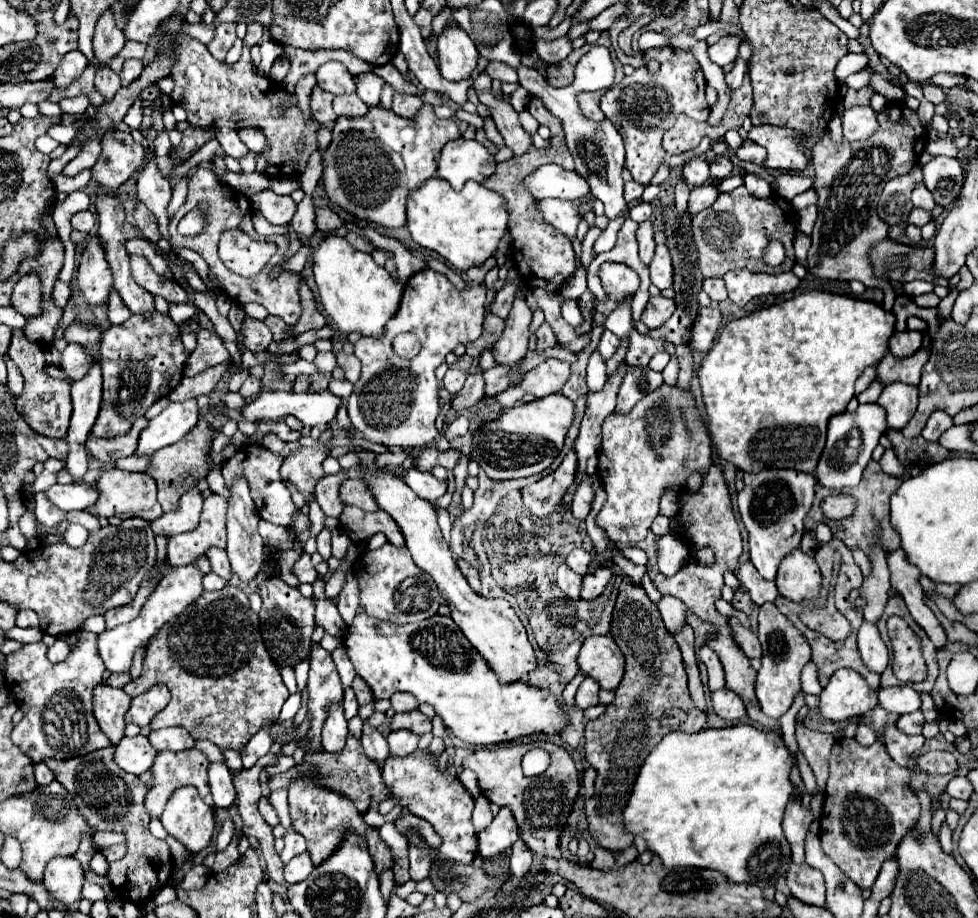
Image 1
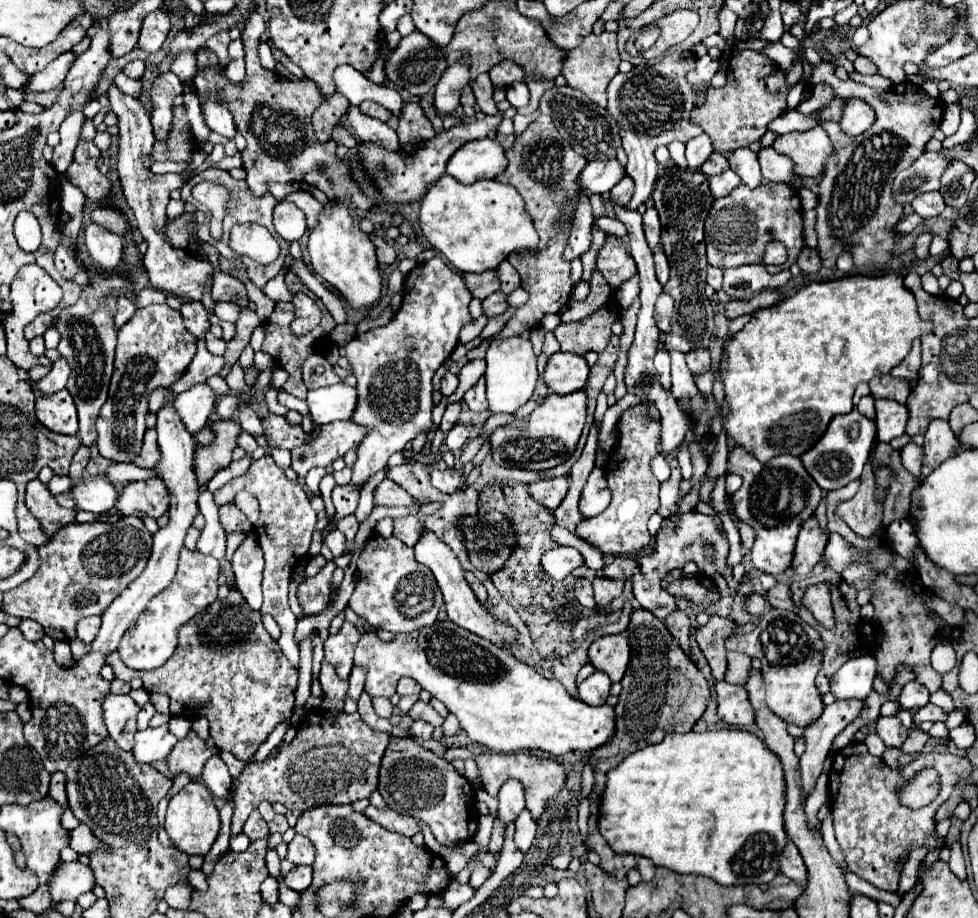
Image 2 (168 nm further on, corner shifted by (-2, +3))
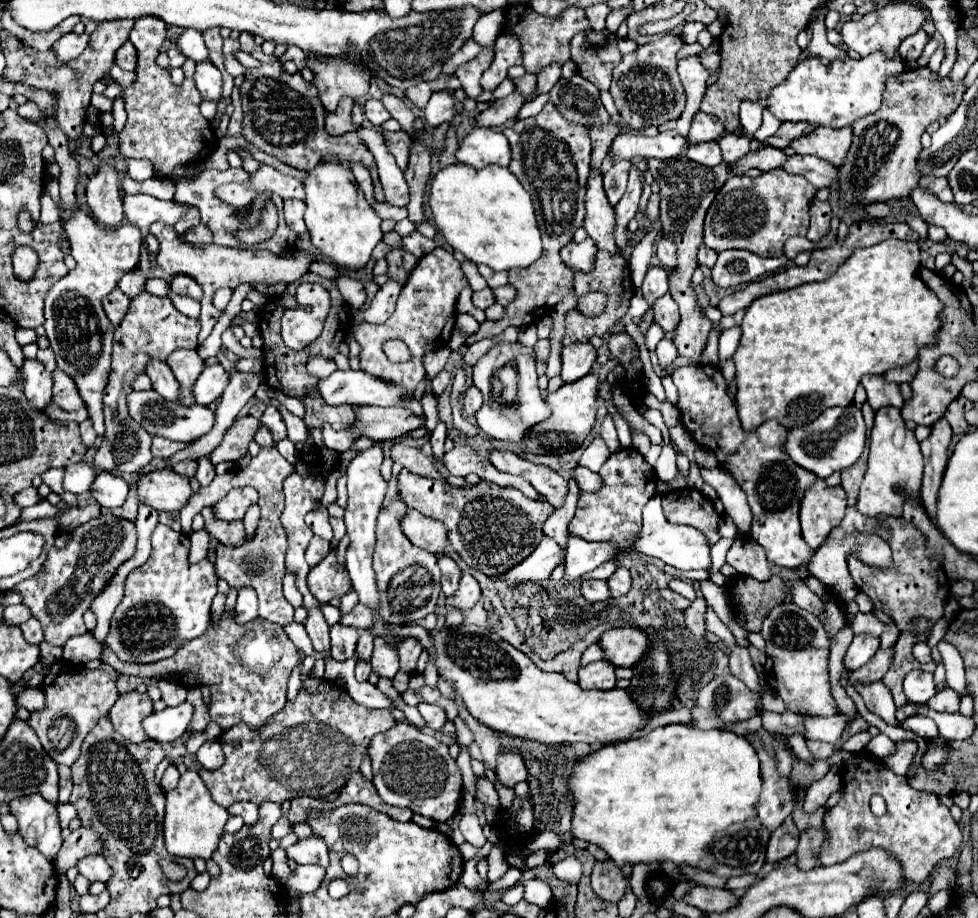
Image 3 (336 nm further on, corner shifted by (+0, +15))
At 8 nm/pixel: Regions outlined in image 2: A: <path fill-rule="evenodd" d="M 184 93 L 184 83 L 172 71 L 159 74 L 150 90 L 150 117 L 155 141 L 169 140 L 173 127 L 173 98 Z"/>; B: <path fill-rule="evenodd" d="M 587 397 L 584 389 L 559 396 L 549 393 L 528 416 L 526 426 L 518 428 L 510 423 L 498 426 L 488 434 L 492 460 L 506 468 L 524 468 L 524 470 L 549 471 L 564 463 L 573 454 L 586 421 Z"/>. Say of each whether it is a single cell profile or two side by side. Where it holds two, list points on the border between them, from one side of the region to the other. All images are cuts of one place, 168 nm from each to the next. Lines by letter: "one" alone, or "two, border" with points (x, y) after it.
A: one
B: one

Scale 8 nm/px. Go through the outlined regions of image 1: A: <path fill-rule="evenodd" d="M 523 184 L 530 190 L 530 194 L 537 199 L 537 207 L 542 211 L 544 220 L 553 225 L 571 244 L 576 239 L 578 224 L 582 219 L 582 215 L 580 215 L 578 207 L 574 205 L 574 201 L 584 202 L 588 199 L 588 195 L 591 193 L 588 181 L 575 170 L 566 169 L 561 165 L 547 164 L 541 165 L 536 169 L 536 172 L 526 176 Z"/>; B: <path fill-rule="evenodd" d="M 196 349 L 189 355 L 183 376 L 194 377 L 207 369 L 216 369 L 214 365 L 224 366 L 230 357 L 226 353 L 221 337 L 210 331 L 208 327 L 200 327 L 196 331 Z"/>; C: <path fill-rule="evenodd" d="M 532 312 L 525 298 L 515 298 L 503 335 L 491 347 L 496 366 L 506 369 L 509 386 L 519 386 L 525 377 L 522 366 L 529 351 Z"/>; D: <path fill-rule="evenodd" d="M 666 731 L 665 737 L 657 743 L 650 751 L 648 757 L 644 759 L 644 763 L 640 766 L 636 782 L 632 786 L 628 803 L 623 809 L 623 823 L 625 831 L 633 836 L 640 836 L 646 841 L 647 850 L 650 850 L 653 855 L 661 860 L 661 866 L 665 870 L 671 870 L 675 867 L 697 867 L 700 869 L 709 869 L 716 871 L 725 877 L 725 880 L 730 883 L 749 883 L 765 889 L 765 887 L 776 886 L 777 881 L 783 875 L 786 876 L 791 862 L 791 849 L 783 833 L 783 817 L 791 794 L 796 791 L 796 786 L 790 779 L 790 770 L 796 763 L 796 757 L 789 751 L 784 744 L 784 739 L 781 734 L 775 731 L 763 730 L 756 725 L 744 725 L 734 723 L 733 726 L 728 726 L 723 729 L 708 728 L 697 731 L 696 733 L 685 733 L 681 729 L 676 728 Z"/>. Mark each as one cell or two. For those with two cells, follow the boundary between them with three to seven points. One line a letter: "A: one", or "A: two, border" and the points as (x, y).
A: two, border (537, 200), (557, 197), (573, 202)
B: one
C: one
D: one

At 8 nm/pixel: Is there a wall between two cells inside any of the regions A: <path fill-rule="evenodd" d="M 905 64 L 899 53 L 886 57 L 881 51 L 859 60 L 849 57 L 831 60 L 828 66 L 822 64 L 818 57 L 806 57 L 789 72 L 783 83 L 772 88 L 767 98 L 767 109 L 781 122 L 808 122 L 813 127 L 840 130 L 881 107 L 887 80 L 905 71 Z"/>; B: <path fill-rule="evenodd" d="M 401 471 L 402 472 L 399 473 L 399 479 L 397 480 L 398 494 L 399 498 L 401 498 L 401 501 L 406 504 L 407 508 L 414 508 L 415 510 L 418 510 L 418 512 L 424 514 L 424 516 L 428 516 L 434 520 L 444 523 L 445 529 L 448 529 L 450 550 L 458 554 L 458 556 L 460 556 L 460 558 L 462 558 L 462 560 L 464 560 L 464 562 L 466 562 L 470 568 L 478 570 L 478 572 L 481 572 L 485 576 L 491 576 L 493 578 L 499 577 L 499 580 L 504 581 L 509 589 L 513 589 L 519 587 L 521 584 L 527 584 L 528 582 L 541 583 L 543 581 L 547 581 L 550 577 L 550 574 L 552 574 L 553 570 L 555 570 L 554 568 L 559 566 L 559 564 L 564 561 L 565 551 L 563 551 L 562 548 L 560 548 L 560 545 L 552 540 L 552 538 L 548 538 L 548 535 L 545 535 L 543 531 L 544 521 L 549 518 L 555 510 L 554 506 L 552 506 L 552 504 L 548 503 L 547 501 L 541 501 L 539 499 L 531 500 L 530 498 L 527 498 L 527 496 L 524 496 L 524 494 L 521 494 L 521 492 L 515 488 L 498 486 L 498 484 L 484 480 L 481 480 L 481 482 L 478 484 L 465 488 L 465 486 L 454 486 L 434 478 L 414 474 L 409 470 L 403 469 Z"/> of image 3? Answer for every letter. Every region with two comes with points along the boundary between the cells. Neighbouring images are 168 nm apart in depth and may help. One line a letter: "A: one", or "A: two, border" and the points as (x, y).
A: one
B: two, border (545, 535), (526, 557), (499, 577)

